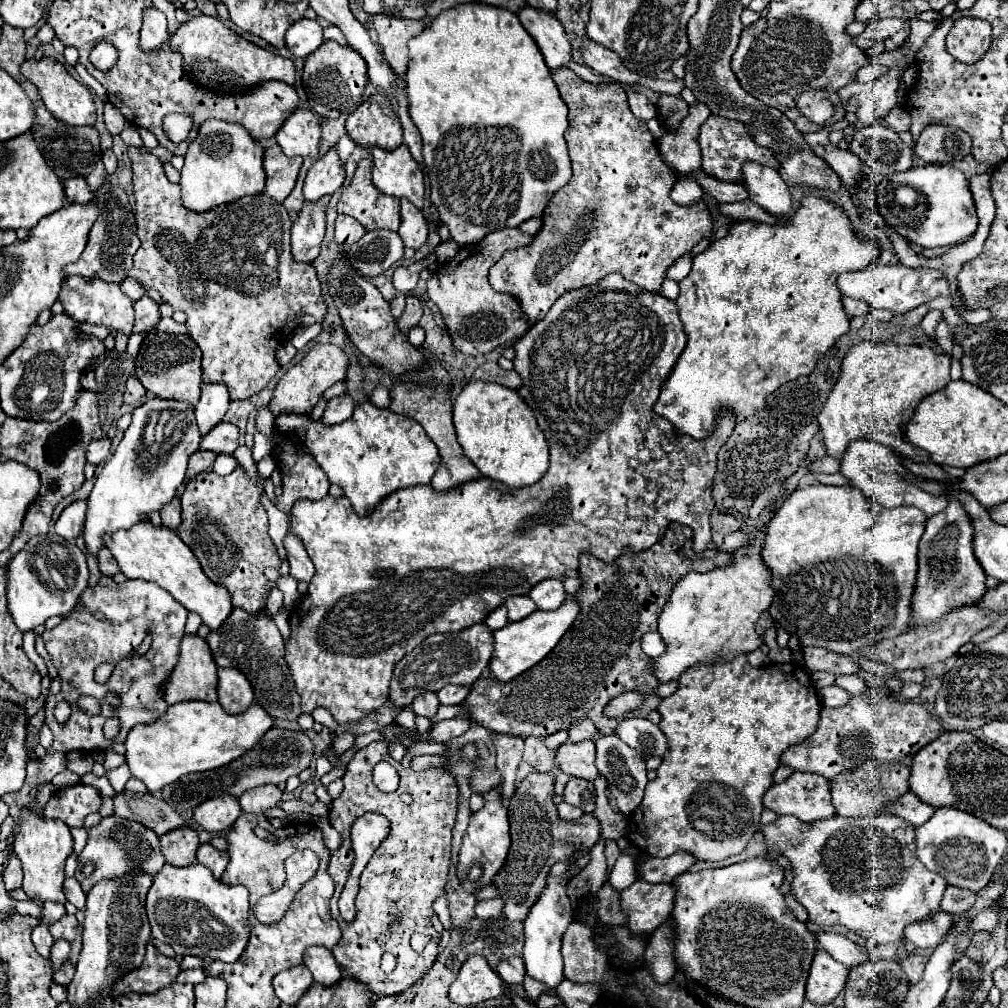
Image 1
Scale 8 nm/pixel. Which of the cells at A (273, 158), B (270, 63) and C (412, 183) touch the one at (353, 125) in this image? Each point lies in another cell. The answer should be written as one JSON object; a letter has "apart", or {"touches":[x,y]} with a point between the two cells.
{"A":"apart","B":"apart","C":{"touches":[386,149]}}

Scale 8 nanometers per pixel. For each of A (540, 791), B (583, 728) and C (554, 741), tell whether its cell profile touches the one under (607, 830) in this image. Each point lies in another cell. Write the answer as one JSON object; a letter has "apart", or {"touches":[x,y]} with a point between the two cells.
{"A":{"touches":[599,824]},"B":"apart","C":"apart"}

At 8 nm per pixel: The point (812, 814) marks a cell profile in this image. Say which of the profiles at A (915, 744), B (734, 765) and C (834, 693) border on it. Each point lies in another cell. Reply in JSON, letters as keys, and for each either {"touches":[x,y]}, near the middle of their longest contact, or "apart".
{"A":{"touches":[813,773]},"B":{"touches":[763,795]},"C":"apart"}

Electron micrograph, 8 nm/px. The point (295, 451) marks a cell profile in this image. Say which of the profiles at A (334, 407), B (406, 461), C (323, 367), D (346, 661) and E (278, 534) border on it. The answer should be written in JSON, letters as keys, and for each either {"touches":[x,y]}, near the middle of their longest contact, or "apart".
{"A":"apart","B":{"touches":[318,463]},"C":{"touches":[271,409]},"D":{"touches":[308,499]},"E":{"touches":[281,511]}}

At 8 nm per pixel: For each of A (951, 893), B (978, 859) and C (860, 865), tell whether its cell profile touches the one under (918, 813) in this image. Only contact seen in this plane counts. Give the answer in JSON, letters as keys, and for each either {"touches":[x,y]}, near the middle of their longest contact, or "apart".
{"A":"apart","B":{"touches":[926,820]},"C":{"touches":[902,819]}}

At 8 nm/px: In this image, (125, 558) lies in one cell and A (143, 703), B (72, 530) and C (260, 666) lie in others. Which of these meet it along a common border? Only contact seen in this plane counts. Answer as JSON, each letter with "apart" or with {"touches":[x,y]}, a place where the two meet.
{"A":{"touches":[161,588]},"B":"apart","C":{"touches":[224,622]}}

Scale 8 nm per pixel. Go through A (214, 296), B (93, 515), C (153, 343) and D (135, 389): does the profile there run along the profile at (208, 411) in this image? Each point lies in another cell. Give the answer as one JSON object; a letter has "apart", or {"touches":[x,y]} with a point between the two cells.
{"A":{"touches":[223,386]},"B":{"touches":[196,423]},"C":{"touches":[199,397]},"D":"apart"}

